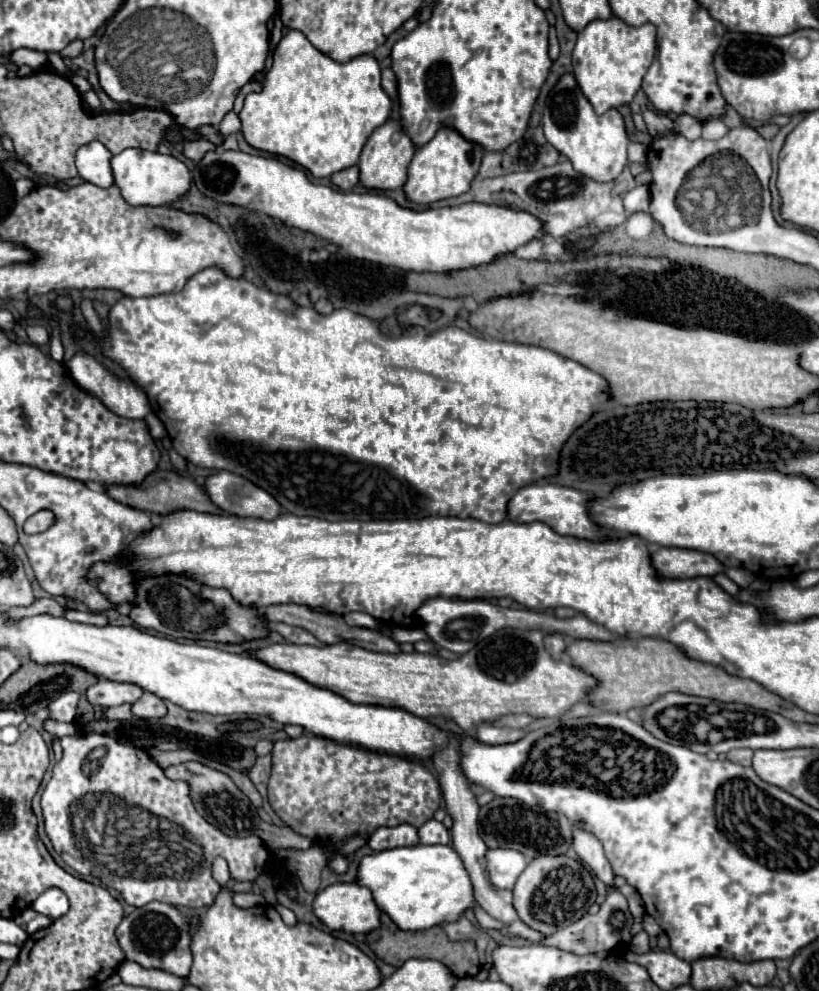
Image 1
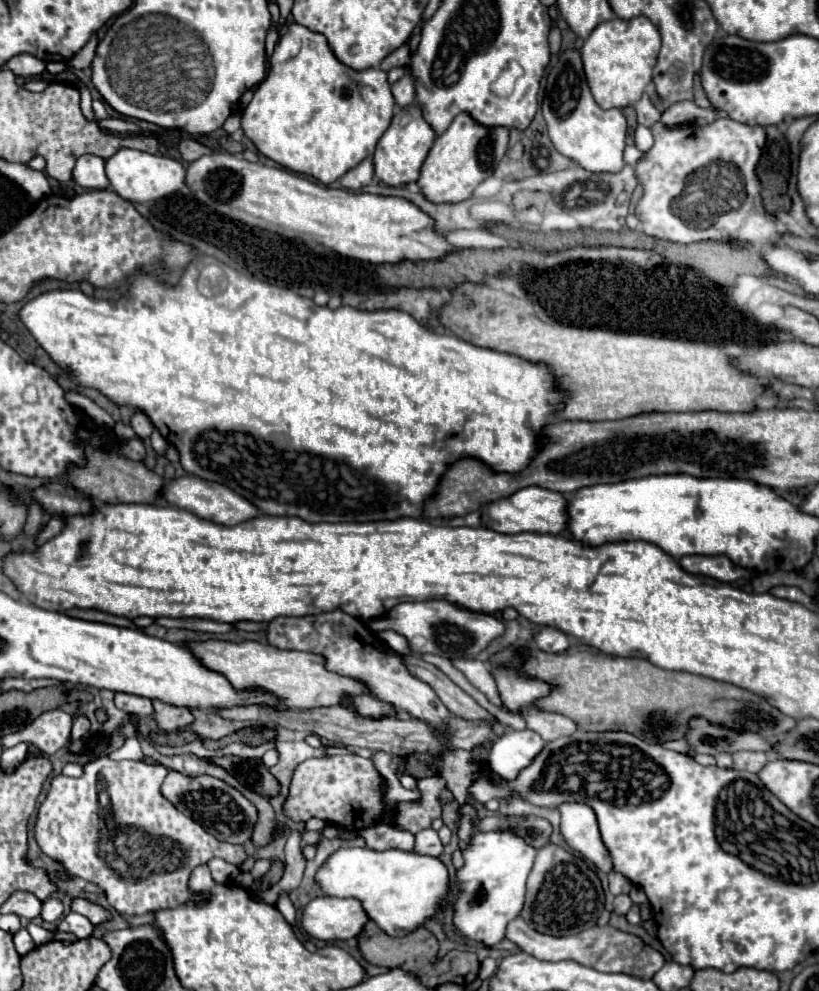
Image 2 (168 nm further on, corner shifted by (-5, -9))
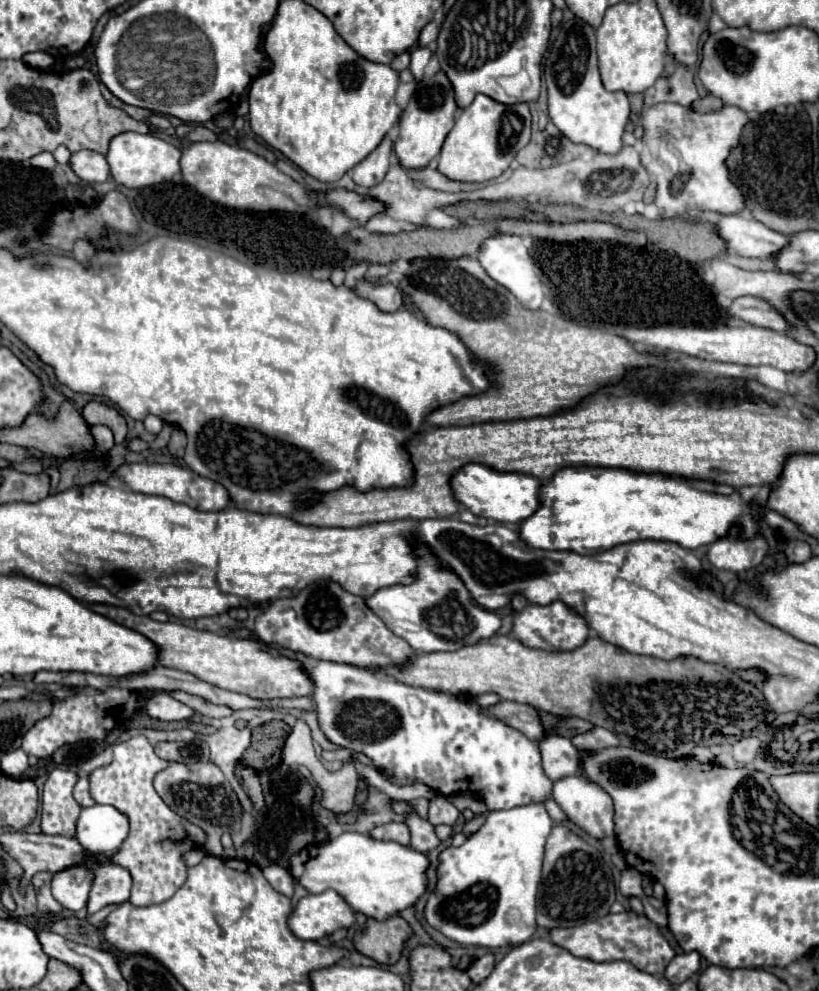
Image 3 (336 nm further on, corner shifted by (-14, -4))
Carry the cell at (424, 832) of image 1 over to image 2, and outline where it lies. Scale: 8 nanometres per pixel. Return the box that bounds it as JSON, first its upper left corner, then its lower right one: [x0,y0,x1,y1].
[414,828,444,856]

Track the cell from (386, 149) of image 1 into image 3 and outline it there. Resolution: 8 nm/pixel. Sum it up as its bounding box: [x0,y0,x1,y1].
[393,71,457,169]

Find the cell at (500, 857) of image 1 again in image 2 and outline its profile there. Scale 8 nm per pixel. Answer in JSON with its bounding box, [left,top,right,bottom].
[452,830,536,948]

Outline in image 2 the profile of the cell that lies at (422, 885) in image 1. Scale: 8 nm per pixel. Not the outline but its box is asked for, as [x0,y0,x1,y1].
[316,848,448,936]

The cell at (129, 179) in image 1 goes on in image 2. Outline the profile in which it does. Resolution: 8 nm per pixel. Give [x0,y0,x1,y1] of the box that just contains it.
[106,148,186,202]

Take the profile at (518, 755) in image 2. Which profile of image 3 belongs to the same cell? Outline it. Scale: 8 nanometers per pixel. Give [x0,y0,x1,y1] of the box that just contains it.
[537,733,579,781]

